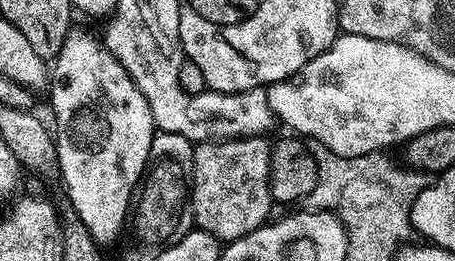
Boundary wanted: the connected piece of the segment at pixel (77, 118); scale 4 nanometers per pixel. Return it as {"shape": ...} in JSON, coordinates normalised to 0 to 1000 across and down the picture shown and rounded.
{"shape":[[[189,142],[156,146],[136,176],[136,195],[125,226],[114,241],[114,284],[105,303],[105,352],[110,349],[110,410],[119,421],[119,471],[123,490],[123,640],[136,651],[136,701],[145,713],[145,747],[154,759],[154,778],[163,789],[169,851],[180,854],[193,877],[193,893],[204,908],[209,931],[231,939],[251,931],[259,916],[259,897],[268,885],[268,866],[279,866],[281,828],[290,808],[290,751],[305,713],[308,690],[325,636],[325,586],[334,571],[334,540],[343,513],[334,418],[325,418],[325,395],[316,387],[316,364],[308,356],[303,330],[295,322],[277,268],[268,261],[248,211],[231,184],[224,184],[198,157]]]}

